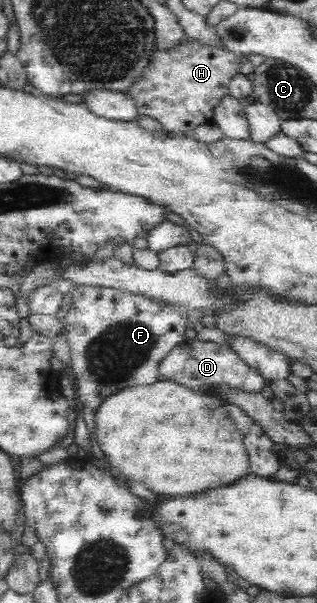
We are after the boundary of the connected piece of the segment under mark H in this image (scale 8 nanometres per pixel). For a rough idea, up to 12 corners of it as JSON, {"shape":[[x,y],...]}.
{"shape":[[185,35],[124,93],[185,134],[212,121],[243,56]]}

